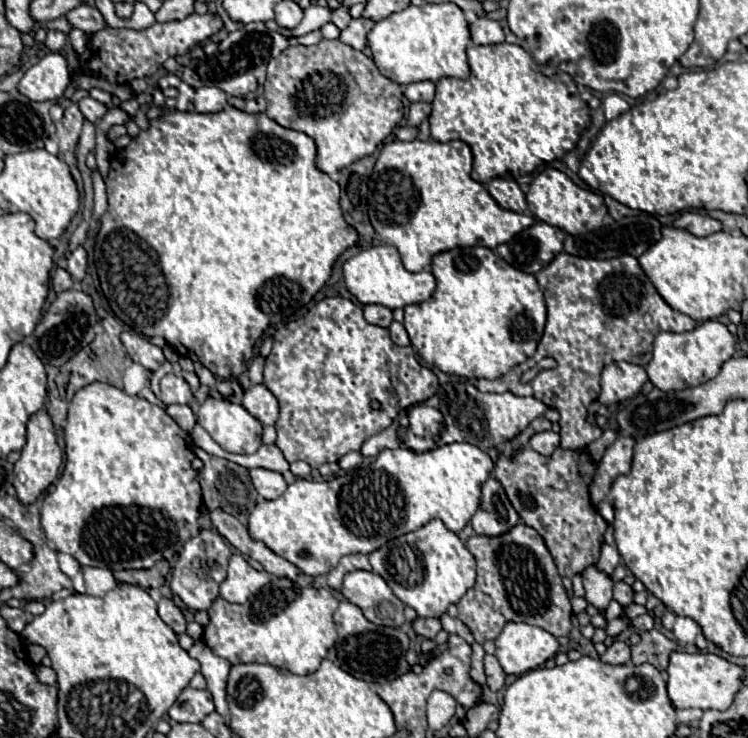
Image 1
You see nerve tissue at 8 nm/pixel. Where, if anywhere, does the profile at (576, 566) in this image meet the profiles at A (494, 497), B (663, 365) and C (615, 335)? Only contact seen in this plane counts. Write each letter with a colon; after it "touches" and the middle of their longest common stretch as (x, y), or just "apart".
A: touches (507, 496)
B: apart
C: touches (571, 449)

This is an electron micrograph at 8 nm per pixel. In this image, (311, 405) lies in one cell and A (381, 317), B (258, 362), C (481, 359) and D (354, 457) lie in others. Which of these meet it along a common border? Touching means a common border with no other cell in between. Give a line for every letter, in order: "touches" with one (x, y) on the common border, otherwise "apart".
A: touches (371, 323)
B: touches (263, 369)
C: touches (423, 363)
D: touches (346, 453)

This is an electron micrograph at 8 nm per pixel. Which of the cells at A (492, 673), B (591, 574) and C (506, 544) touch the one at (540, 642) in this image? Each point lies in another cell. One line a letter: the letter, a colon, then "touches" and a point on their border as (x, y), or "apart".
A: touches (500, 664)
B: apart
C: touches (525, 623)

